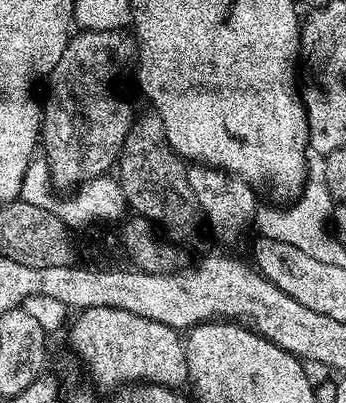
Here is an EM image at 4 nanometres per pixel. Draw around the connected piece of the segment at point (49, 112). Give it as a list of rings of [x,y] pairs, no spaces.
[[[79,30],[72,35],[70,42],[65,46],[65,54],[61,54],[61,62],[57,62],[57,66],[53,66],[49,77],[51,84],[51,93],[47,96],[47,101],[41,104],[41,152],[44,152],[45,161],[51,170],[52,181],[56,185],[71,184],[70,186],[78,186],[95,176],[106,176],[116,167],[119,154],[123,151],[123,143],[125,138],[130,134],[131,125],[135,123],[136,113],[131,113],[131,108],[123,100],[115,97],[115,92],[111,89],[111,79],[115,76],[115,67],[119,64],[119,51],[123,48],[123,40],[120,30]]]

